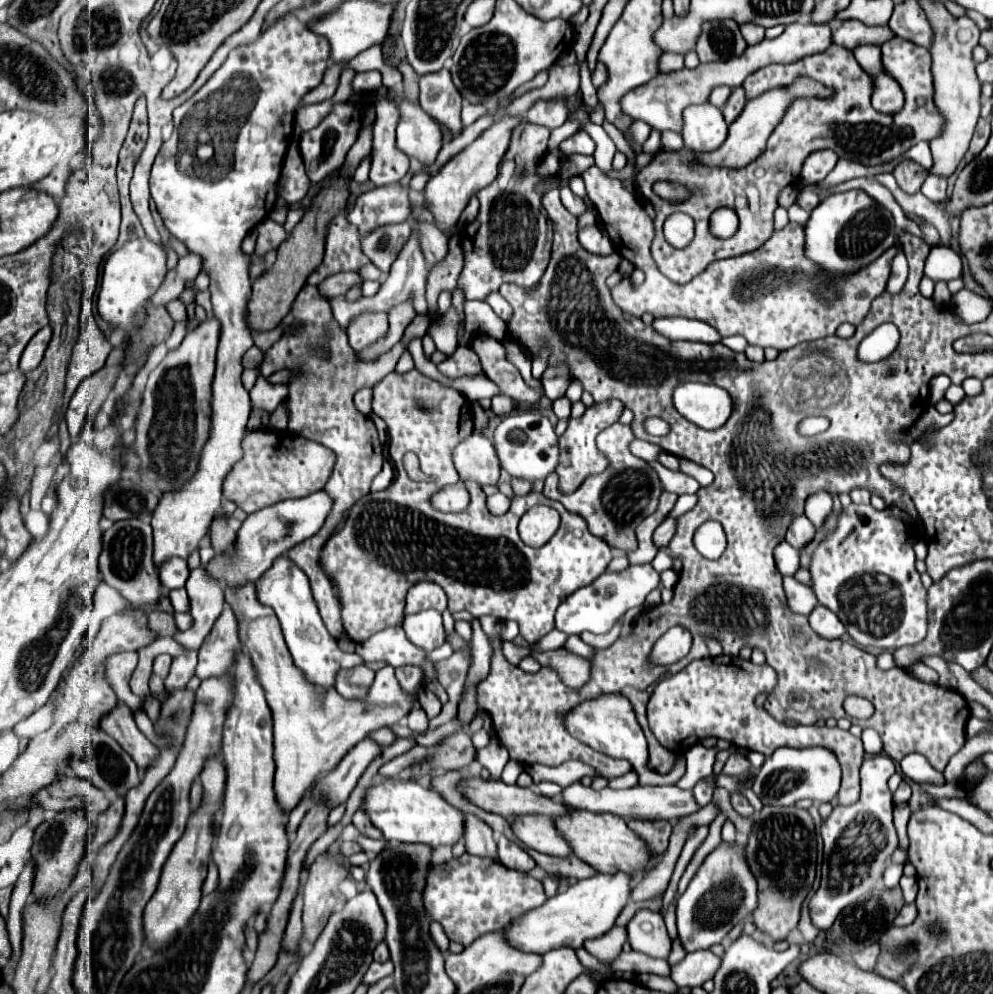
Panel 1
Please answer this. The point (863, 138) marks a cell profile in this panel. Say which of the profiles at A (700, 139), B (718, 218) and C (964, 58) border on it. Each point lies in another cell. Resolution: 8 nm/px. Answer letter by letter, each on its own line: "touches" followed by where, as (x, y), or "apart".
A: touches (690, 149)
B: touches (711, 215)
C: touches (933, 98)

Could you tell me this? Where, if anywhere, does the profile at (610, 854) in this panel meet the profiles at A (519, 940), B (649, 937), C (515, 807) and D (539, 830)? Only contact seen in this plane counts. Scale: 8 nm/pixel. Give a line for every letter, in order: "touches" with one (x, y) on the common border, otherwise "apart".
A: touches (616, 873)
B: apart
C: touches (561, 814)
D: touches (561, 836)

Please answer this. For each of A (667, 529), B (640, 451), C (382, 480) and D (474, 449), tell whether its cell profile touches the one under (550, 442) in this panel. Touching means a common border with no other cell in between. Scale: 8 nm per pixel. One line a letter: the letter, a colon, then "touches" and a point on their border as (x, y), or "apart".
A: apart
B: apart
C: apart
D: touches (495, 452)

